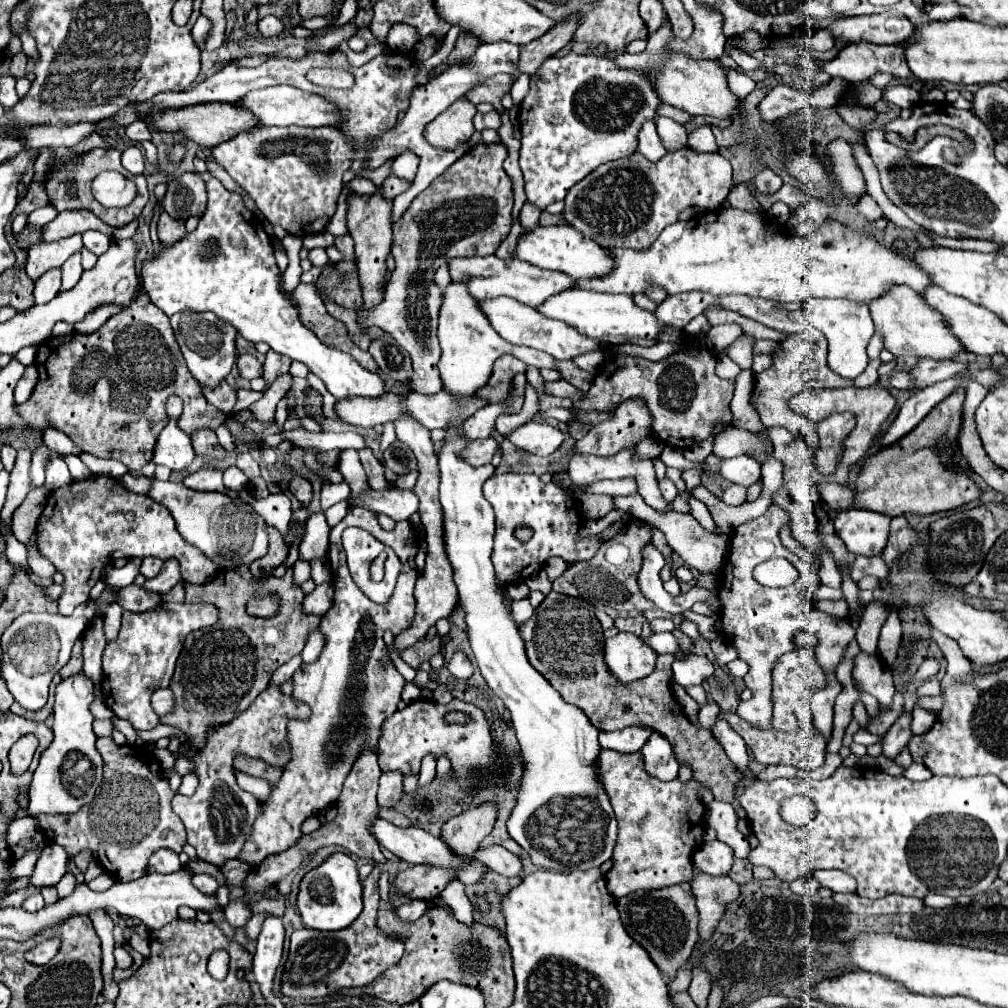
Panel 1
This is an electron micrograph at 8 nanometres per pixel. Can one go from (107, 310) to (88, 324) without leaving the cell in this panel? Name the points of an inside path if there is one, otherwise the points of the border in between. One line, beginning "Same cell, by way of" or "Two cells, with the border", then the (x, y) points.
Same cell, by way of (97, 318)

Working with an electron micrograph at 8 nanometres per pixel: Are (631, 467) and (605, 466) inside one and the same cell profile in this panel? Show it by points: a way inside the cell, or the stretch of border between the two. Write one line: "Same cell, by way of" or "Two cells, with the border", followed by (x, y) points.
Same cell, by way of (618, 467)

